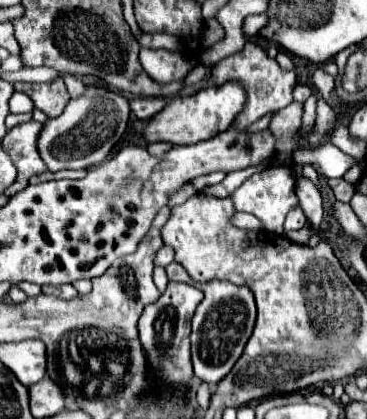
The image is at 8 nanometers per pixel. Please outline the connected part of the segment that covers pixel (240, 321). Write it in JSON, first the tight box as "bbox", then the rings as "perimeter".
{"bbox":[167,263,255,385],"perimeter":[[[171,263],[167,267],[167,277],[171,281],[187,281],[201,289],[205,293],[205,299],[195,311],[193,317],[193,333],[191,333],[191,361],[193,361],[193,371],[195,377],[209,385],[217,385],[237,363],[241,357],[245,343],[249,341],[255,325],[255,299],[253,293],[247,287],[237,287],[229,285],[227,281],[207,281],[207,283],[197,283],[193,281],[187,271],[179,263]]]}

